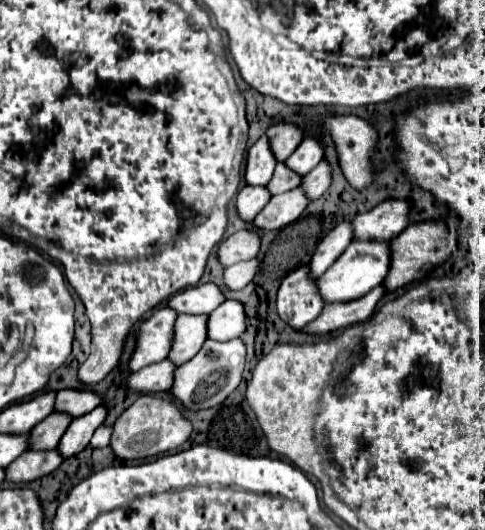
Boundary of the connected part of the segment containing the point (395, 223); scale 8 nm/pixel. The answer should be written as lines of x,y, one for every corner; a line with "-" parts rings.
385,200
373,210
351,220
353,240
389,242
409,224
407,214
409,204
405,200

